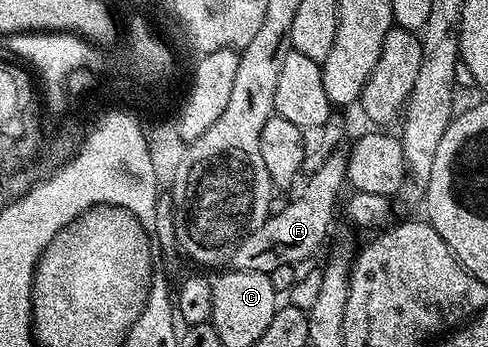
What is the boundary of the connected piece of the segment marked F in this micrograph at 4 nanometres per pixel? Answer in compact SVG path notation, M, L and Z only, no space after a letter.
M342 150L342 152L332 153L328 161L305 182L304 193L297 200L289 199L286 210L282 210L282 214L269 215L268 219L262 222L262 226L258 226L258 230L254 230L246 238L242 238L239 246L232 251L231 267L238 270L254 270L271 274L274 270L278 270L278 266L303 265L303 260L310 259L323 246L324 239L328 236L328 227L332 224L332 215L336 212L336 202L340 198L340 191L346 188L347 174L348 152Z

